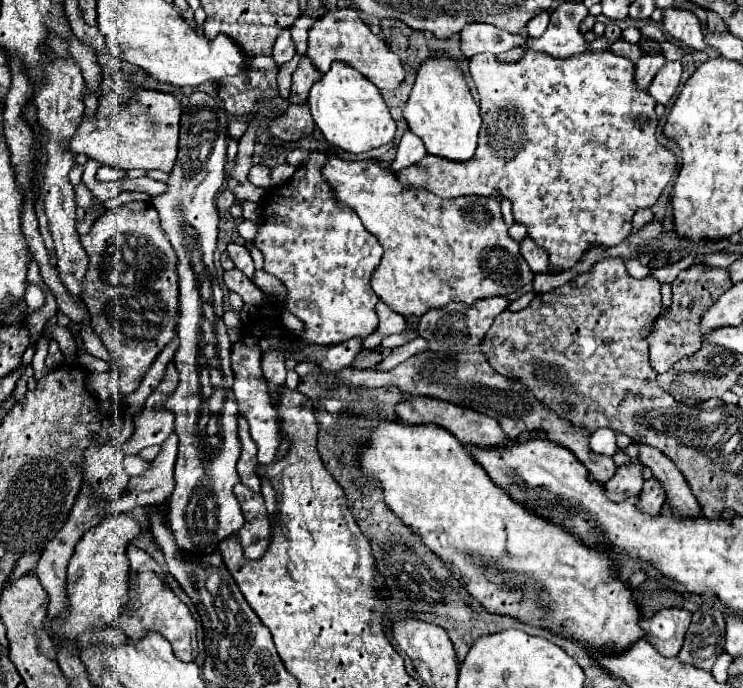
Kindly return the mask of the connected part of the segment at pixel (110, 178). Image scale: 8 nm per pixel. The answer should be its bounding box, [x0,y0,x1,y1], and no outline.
[96,166,124,182]

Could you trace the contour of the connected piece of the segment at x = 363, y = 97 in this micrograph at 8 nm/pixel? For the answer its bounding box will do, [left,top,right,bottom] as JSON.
[308,62,396,154]

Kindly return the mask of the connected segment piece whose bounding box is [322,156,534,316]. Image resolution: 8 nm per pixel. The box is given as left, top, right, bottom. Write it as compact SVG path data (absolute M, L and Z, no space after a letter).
M330 156L328 158L328 164L324 166L324 178L330 182L334 194L338 200L342 200L342 204L350 206L356 210L356 214L360 216L364 228L374 234L378 238L378 242L382 244L384 248L384 256L382 256L382 262L378 266L378 270L374 272L372 276L372 290L378 294L378 298L388 304L394 312L402 314L402 316L424 316L428 310L432 308L444 308L446 304L450 302L462 302L466 306L474 304L476 300L482 300L482 298L490 298L490 296L506 296L506 294L512 294L516 290L520 290L522 286L530 284L534 280L534 272L528 268L526 260L520 256L520 248L518 248L518 242L512 240L508 236L508 226L504 224L504 218L502 218L502 210L500 210L500 202L494 200L494 198L486 198L486 196L460 196L460 198L452 198L452 200L442 200L438 196L434 196L432 192L428 190L404 190L400 184L398 184L398 178L396 174L390 170L390 168L382 168L376 164L376 160L360 160L360 162L348 162L348 160L340 160L336 156Z

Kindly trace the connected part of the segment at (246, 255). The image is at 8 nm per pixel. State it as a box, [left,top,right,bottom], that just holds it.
[228,244,254,278]

